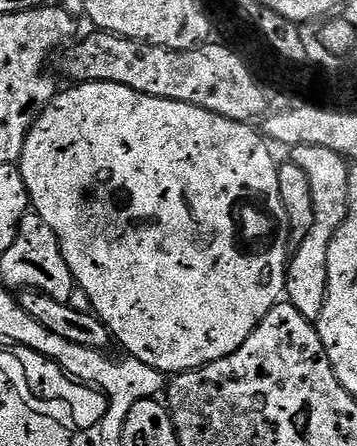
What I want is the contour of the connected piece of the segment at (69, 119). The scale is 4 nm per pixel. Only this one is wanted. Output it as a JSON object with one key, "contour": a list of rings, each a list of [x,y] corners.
{"contour":[[[75,83],[68,87],[71,87],[68,91],[60,90],[58,94],[56,94],[55,100],[37,117],[37,121],[31,127],[31,132],[27,134],[25,149],[21,153],[17,166],[21,177],[25,181],[25,189],[27,190],[27,196],[31,198],[31,207],[33,208],[34,214],[43,218],[45,225],[49,225],[49,229],[53,229],[53,233],[61,245],[61,253],[65,257],[65,265],[69,265],[69,273],[73,273],[73,277],[75,278],[76,288],[85,291],[86,296],[89,297],[89,301],[91,302],[92,312],[98,315],[99,320],[110,329],[112,340],[114,340],[116,344],[120,343],[120,345],[127,350],[124,352],[126,352],[130,358],[140,359],[145,365],[149,365],[153,369],[164,373],[192,371],[198,367],[209,365],[213,361],[221,361],[221,357],[229,357],[229,353],[236,351],[236,349],[247,340],[249,333],[253,333],[253,329],[257,329],[257,325],[262,319],[281,302],[287,290],[287,265],[289,262],[289,253],[287,251],[274,245],[264,248],[261,252],[253,253],[249,257],[241,257],[240,251],[233,250],[233,245],[231,244],[231,230],[235,222],[237,222],[237,215],[235,215],[235,191],[264,191],[261,199],[264,209],[267,211],[276,211],[276,213],[282,212],[283,210],[283,202],[281,201],[278,191],[276,191],[279,163],[277,159],[271,156],[270,149],[272,150],[272,148],[269,146],[268,140],[264,138],[256,128],[255,132],[253,129],[254,126],[252,126],[251,123],[238,123],[229,117],[221,117],[217,113],[209,113],[197,105],[189,105],[181,101],[169,101],[161,97],[142,95],[141,93],[137,93],[137,89],[129,89],[125,85],[117,85],[116,83]]]}

